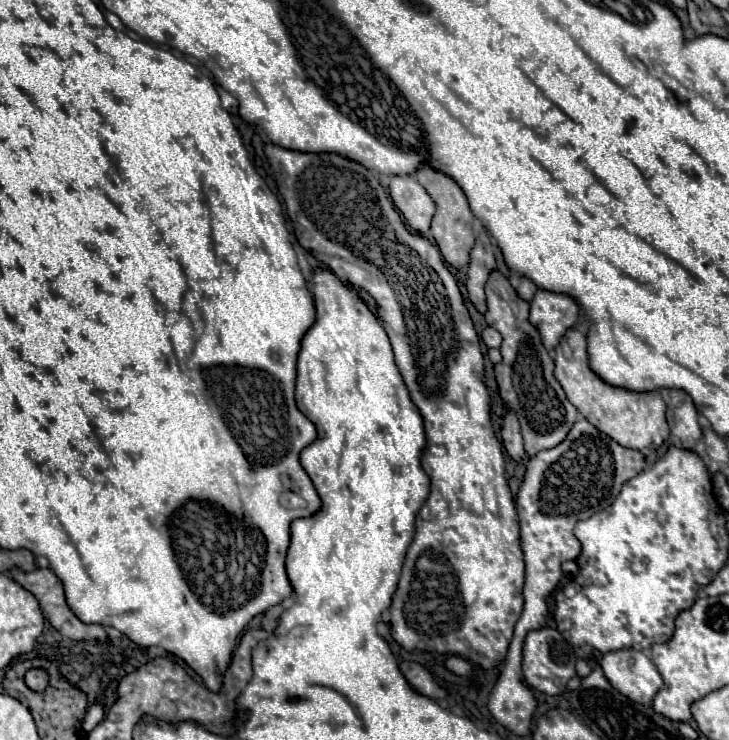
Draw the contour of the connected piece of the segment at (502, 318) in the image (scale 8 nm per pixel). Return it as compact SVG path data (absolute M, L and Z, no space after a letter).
M494 271L486 283L486 297L486 323L488 327L494 327L504 339L500 347L502 363L494 365L500 397L502 403L516 413L520 421L520 433L524 439L526 455L534 457L536 453L552 449L560 445L560 441L564 441L568 429L572 429L574 421L578 419L578 411L566 399L560 383L554 377L554 361L552 355L544 349L538 329L528 321L530 305L516 295L508 279L498 271Z

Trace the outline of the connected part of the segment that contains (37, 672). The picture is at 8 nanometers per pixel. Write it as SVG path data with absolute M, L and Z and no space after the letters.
M30 669L30 671L26 673L26 685L28 685L30 689L34 689L34 691L44 691L44 687L48 685L48 675L46 675L46 671L42 671L42 669Z

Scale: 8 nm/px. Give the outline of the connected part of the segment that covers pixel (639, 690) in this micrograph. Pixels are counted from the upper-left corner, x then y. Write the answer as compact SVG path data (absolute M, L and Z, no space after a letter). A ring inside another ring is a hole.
M622 649L608 653L602 657L600 667L610 685L624 693L630 701L650 703L664 687L658 669L642 651Z

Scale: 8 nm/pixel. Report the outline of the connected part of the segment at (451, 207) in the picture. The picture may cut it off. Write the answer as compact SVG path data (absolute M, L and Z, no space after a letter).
M422 165L414 173L414 177L416 177L416 181L420 181L420 185L426 189L426 193L436 203L436 213L432 217L430 233L432 233L432 239L434 239L436 247L440 249L444 261L450 263L456 269L466 267L468 261L470 261L470 249L474 245L474 215L472 215L472 211L468 207L466 195L462 193L462 189L448 175L442 175L442 173L434 171L428 165Z

